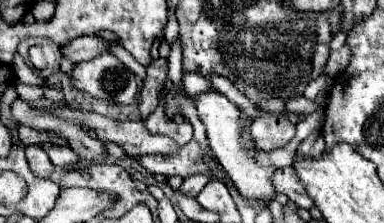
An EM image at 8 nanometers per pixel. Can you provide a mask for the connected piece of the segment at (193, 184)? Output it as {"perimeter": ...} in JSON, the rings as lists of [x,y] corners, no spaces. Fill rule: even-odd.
{"perimeter":[[[194,175],[194,177],[186,177],[180,185],[180,191],[184,195],[190,195],[190,197],[196,197],[198,191],[210,181],[210,177],[204,177],[204,175]]]}

